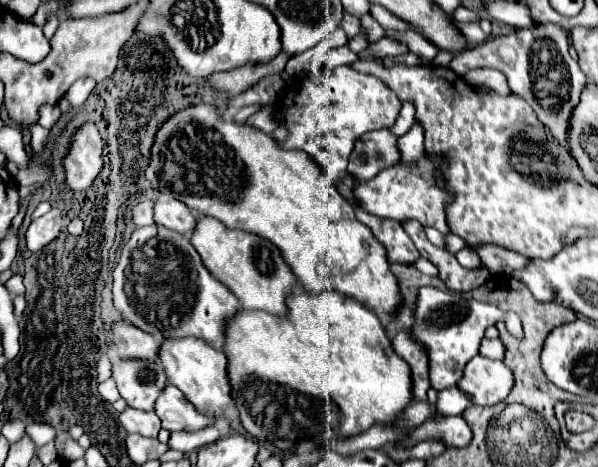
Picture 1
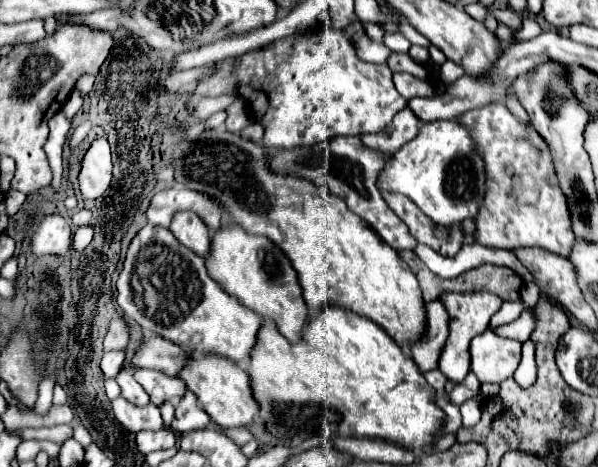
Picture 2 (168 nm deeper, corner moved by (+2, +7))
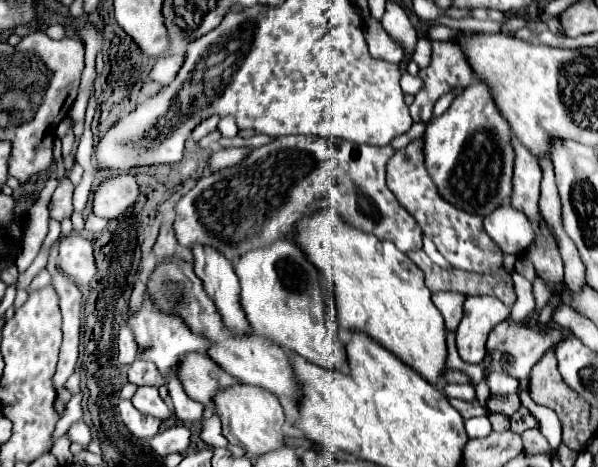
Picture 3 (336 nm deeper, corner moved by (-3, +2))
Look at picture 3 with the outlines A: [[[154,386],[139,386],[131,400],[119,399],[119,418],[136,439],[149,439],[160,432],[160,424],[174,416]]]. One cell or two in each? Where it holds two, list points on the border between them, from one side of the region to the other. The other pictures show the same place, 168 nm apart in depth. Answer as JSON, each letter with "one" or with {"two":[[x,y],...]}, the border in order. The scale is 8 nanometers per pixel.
{"A":{"two":[[131,400],[131,403],[138,410],[163,420]]}}

